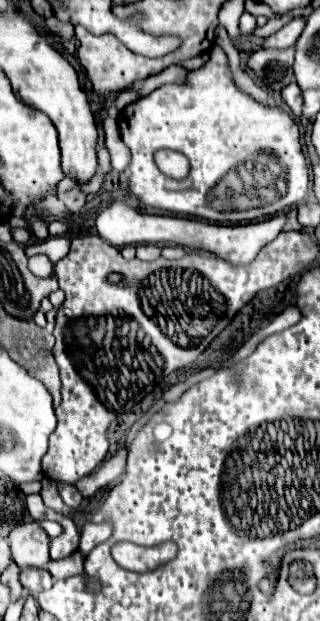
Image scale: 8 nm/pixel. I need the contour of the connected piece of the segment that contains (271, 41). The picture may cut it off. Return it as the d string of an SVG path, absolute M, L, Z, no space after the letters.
M292 20L288 24L284 24L276 34L272 34L270 38L264 40L266 48L288 48L294 46L304 30L304 20Z

